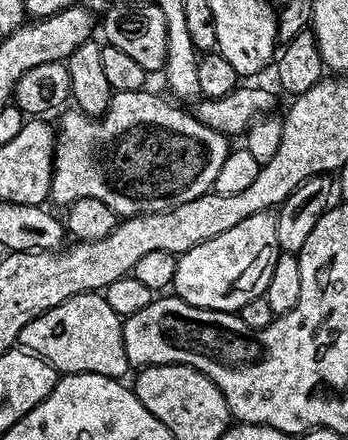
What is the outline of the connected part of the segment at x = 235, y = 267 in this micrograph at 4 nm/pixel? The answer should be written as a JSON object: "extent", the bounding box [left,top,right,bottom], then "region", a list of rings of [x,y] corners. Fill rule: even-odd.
{"extent":[172,210,279,313],"region":[[[273,210],[251,211],[243,214],[239,223],[223,229],[219,235],[203,243],[187,246],[177,256],[172,291],[188,305],[209,311],[236,313],[248,301],[265,296],[268,277],[272,277],[272,265],[279,257],[276,241],[277,214]]]}

